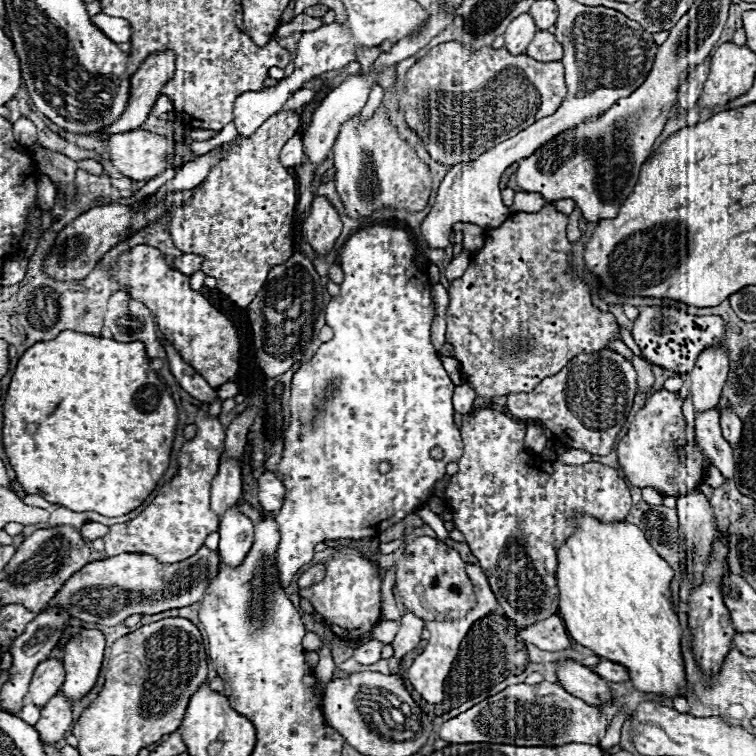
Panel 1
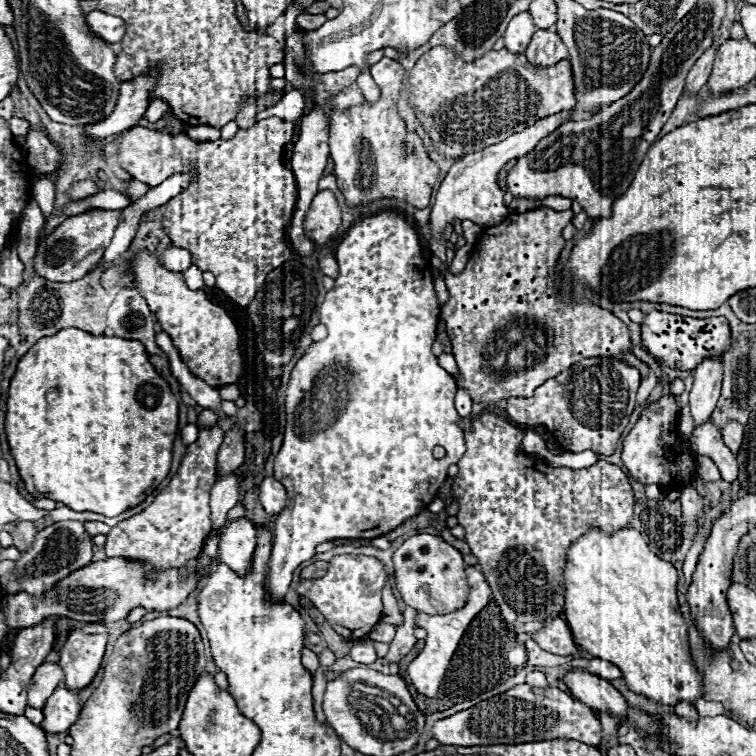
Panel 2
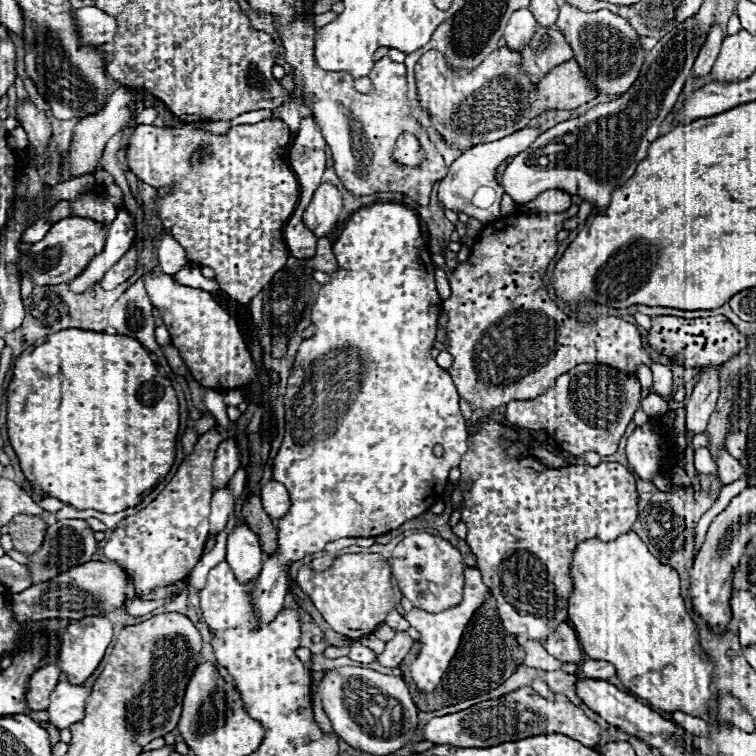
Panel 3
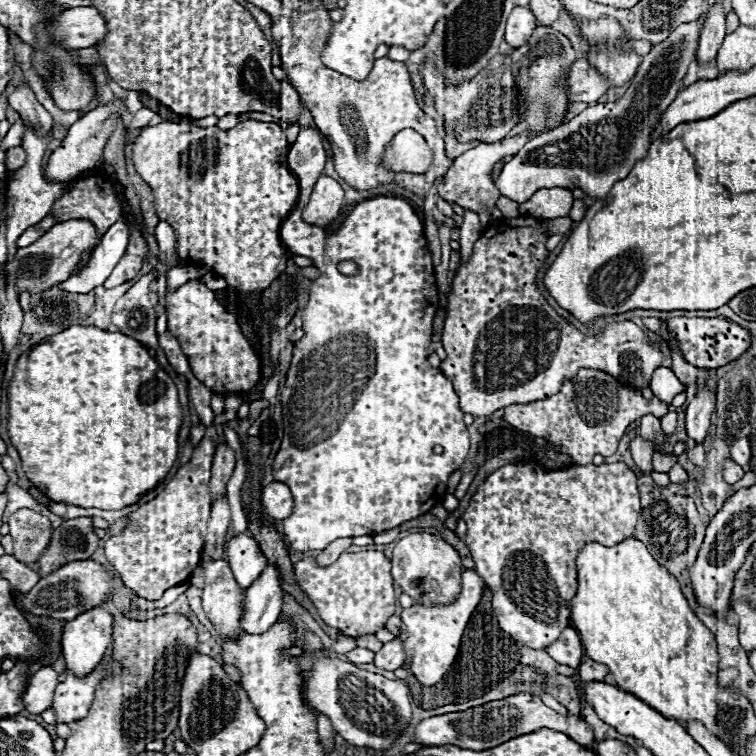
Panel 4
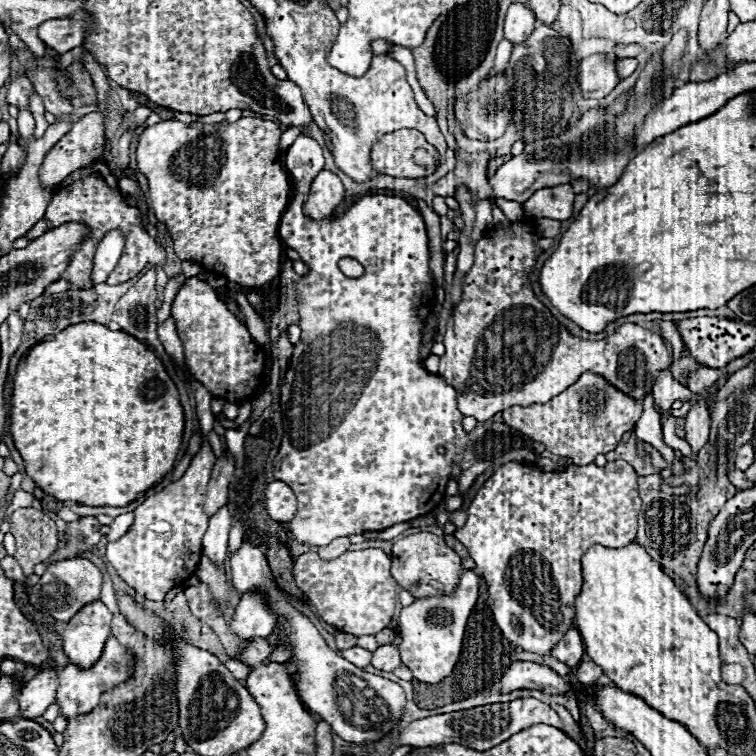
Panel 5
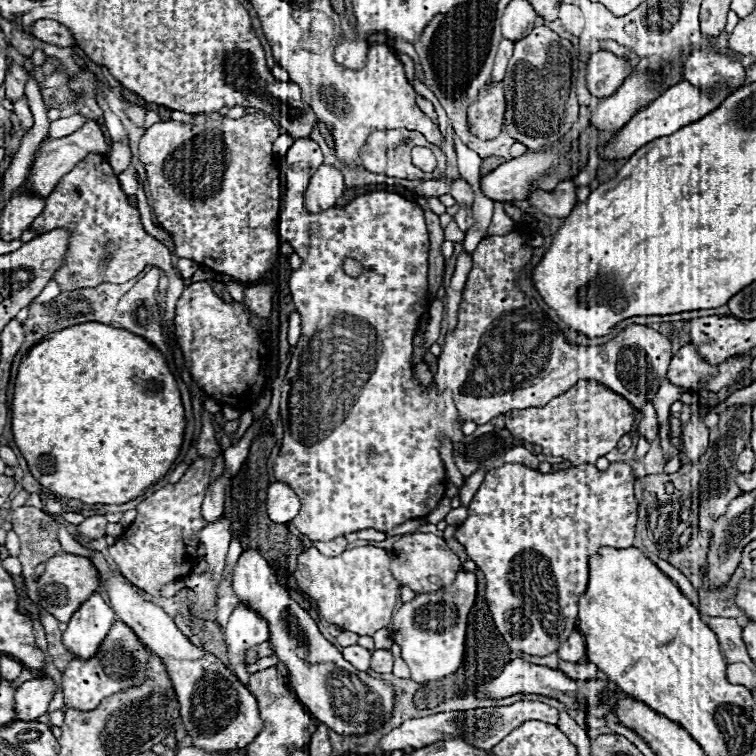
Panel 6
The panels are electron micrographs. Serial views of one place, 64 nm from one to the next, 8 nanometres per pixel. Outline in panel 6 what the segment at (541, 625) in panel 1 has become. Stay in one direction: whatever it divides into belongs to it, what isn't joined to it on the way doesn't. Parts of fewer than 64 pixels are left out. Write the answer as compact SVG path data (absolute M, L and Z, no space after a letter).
M574 632L574 634L560 646L558 656L560 656L562 660L574 662L574 664L580 662L582 658L586 658L586 644L584 644L584 638L582 638L578 632Z

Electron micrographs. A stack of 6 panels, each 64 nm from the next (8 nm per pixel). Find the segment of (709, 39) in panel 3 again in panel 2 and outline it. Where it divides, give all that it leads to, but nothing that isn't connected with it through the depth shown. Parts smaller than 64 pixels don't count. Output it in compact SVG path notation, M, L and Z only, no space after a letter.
M714 40L712 46L692 66L692 70L690 70L688 78L686 78L686 86L684 86L684 92L688 92L690 96L696 96L700 92L700 88L708 82L710 72L712 72L712 66L714 66L716 50L718 50L718 42Z

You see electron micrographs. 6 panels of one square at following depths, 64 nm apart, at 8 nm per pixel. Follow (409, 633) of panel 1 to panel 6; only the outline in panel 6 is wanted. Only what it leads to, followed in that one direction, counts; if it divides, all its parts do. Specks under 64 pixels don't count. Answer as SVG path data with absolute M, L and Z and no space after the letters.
M376 650L372 654L372 670L378 674L388 674L392 672L392 664L394 664L394 656L390 650Z

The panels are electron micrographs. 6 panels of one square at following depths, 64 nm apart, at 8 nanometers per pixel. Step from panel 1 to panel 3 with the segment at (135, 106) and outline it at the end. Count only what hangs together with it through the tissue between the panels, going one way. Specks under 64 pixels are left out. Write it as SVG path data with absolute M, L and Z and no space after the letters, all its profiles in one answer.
M120 88L112 94L112 98L108 98L108 102L104 104L104 110L96 112L96 114L90 114L88 118L82 118L76 128L74 128L74 134L72 134L72 144L70 148L66 150L64 158L58 162L58 172L60 174L68 174L68 176L82 176L82 174L88 174L88 172L94 172L100 156L102 156L102 150L104 150L104 144L110 140L110 136L114 136L118 130L126 128L128 126L128 120L132 116L132 90L130 88Z

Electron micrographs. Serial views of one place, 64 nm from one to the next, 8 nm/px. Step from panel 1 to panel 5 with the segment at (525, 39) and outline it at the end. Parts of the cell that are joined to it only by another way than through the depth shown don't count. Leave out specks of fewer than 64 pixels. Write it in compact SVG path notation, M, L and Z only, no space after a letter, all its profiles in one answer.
M522 2L510 4L506 20L504 20L504 38L510 40L512 44L524 42L524 38L528 38L528 34L532 34L534 22L536 22L536 16L526 4L522 4Z

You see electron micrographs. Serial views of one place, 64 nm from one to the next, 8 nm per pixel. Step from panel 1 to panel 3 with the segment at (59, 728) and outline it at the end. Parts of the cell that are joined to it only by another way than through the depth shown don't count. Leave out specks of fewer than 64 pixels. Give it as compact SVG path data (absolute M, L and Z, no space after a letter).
M62 674L56 690L50 696L50 724L54 724L56 728L68 728L70 724L80 722L84 718L84 706L90 690L92 688L84 684L70 684L68 678Z

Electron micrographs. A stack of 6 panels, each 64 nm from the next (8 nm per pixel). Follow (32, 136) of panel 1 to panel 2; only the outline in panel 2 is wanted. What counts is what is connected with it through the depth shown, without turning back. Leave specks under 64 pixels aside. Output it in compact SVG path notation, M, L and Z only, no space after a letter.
M14 116L14 118L10 118L8 120L8 126L10 126L10 130L12 130L12 134L14 136L26 136L28 134L28 122L24 120L24 118L18 118L18 116Z

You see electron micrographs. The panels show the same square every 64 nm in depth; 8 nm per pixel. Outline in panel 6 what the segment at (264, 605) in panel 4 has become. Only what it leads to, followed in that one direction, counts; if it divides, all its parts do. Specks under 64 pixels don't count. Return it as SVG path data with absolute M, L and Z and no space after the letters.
M238 604L224 628L224 642L228 648L228 668L238 676L242 684L248 686L250 672L246 670L248 654L268 640L268 624L252 612L246 604Z

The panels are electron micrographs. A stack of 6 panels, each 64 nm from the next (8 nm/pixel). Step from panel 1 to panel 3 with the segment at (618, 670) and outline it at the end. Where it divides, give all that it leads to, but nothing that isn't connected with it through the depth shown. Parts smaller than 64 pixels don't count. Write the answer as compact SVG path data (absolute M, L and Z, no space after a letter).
M586 660L580 666L580 672L584 674L584 678L594 678L594 680L608 680L610 676L616 676L614 666L600 660Z

